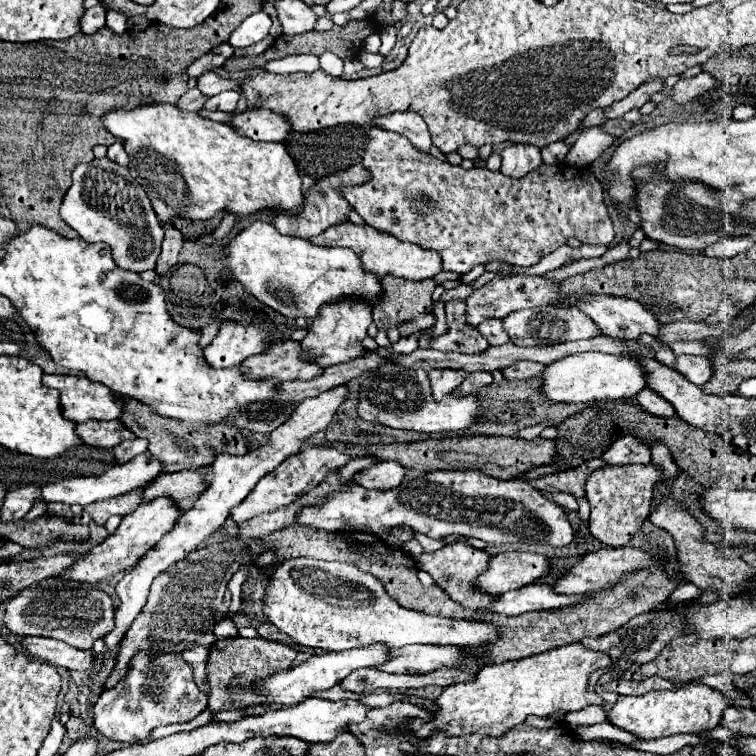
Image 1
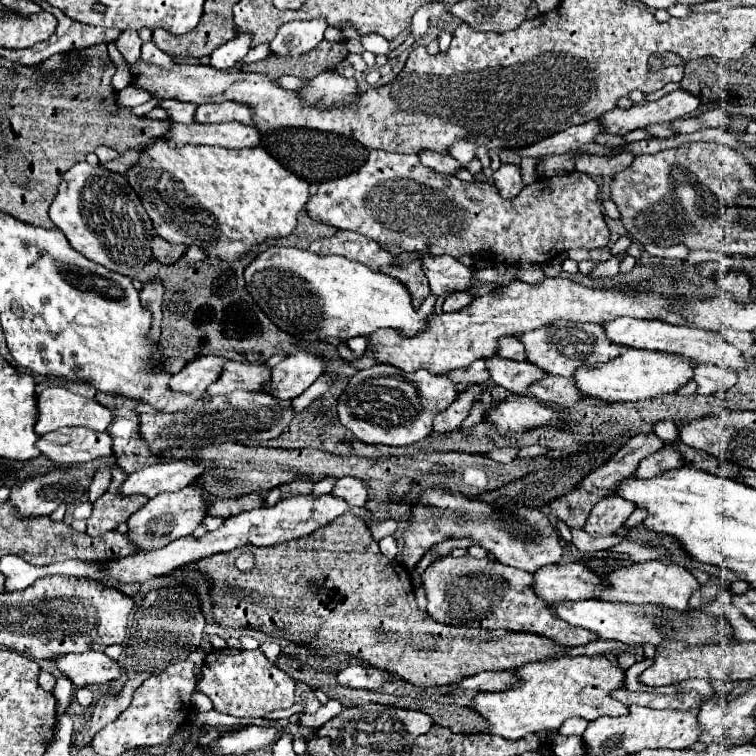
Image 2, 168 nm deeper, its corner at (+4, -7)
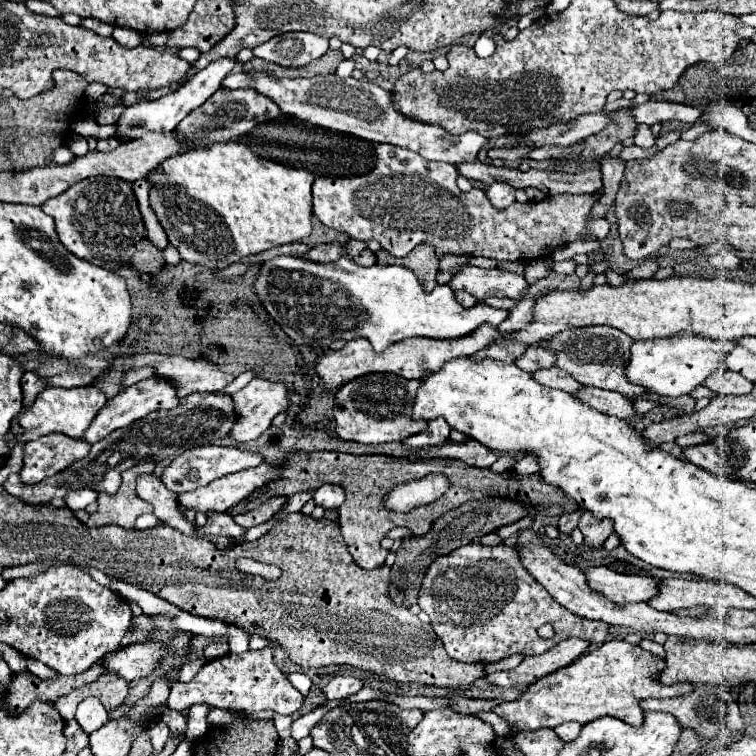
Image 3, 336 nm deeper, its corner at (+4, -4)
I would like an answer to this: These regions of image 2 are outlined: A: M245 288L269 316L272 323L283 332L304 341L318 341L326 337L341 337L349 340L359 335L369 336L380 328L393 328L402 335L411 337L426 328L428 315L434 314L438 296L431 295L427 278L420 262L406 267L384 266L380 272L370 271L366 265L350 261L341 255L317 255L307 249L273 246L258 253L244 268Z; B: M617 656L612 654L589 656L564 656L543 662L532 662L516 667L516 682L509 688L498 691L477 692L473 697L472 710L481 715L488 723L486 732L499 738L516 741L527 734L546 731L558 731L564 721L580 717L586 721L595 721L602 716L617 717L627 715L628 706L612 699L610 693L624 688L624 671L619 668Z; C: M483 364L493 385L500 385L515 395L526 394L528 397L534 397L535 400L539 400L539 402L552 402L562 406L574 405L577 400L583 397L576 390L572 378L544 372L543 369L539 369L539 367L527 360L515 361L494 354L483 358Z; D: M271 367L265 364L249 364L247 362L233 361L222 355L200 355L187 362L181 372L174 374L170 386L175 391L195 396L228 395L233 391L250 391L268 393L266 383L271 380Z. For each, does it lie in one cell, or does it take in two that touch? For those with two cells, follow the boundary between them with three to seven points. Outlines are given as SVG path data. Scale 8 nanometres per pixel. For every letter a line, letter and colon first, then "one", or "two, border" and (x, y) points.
A: two, border (379, 272), (398, 280), (408, 292), (411, 304), (415, 308), (428, 296), (431, 296)
B: one
C: two, border (544, 372), (539, 379), (534, 380), (528, 385), (526, 393)
D: two, border (230, 360), (222, 367), (218, 379), (206, 389), (207, 395)

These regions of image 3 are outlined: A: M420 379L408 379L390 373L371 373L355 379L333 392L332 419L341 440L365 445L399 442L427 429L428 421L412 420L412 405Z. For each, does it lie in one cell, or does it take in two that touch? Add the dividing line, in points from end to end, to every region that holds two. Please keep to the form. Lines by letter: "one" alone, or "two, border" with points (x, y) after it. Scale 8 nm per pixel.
A: one

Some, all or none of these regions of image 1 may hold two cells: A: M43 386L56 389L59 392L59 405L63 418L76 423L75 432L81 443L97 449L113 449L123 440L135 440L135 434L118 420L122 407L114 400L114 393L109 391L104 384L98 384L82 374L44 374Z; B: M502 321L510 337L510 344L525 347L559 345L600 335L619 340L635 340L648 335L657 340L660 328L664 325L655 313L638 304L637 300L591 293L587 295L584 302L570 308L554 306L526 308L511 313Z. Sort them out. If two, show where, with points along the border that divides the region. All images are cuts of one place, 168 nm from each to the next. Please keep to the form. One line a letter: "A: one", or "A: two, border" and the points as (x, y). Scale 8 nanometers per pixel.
A: two, border (117, 419), (88, 419), (76, 423)
B: two, border (576, 305), (596, 324), (600, 334)

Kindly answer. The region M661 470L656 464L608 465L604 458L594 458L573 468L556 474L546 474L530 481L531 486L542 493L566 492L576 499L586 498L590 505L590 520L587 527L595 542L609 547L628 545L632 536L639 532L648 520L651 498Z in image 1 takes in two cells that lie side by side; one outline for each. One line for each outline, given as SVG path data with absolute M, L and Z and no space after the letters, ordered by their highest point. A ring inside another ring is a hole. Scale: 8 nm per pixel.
M594 458L573 468L556 474L546 474L530 481L531 486L542 493L566 492L572 494L576 499L586 498L585 486L593 472L608 466L604 458Z
M631 464L627 466L608 465L591 474L587 480L586 500L590 505L590 520L587 527L595 542L609 547L628 545L632 536L639 532L648 520L651 498L661 470L656 464Z

